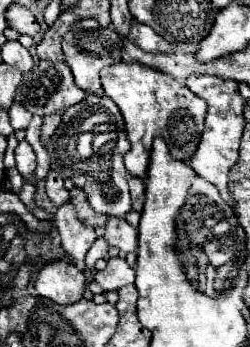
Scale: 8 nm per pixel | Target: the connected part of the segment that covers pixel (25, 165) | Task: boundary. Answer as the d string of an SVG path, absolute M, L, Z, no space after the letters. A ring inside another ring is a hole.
M20 141L16 147L16 169L22 175L26 182L32 180L34 169L36 169L36 155L34 149L30 147L28 141Z

